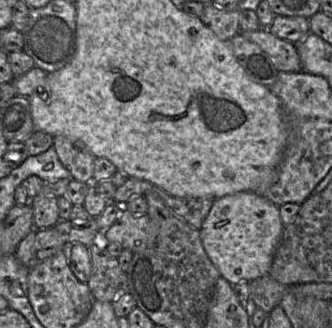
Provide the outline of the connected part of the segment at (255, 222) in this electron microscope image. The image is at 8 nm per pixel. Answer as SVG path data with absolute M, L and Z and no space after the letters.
M237 192L214 200L199 234L220 277L235 285L268 275L283 229L277 205L256 193Z

